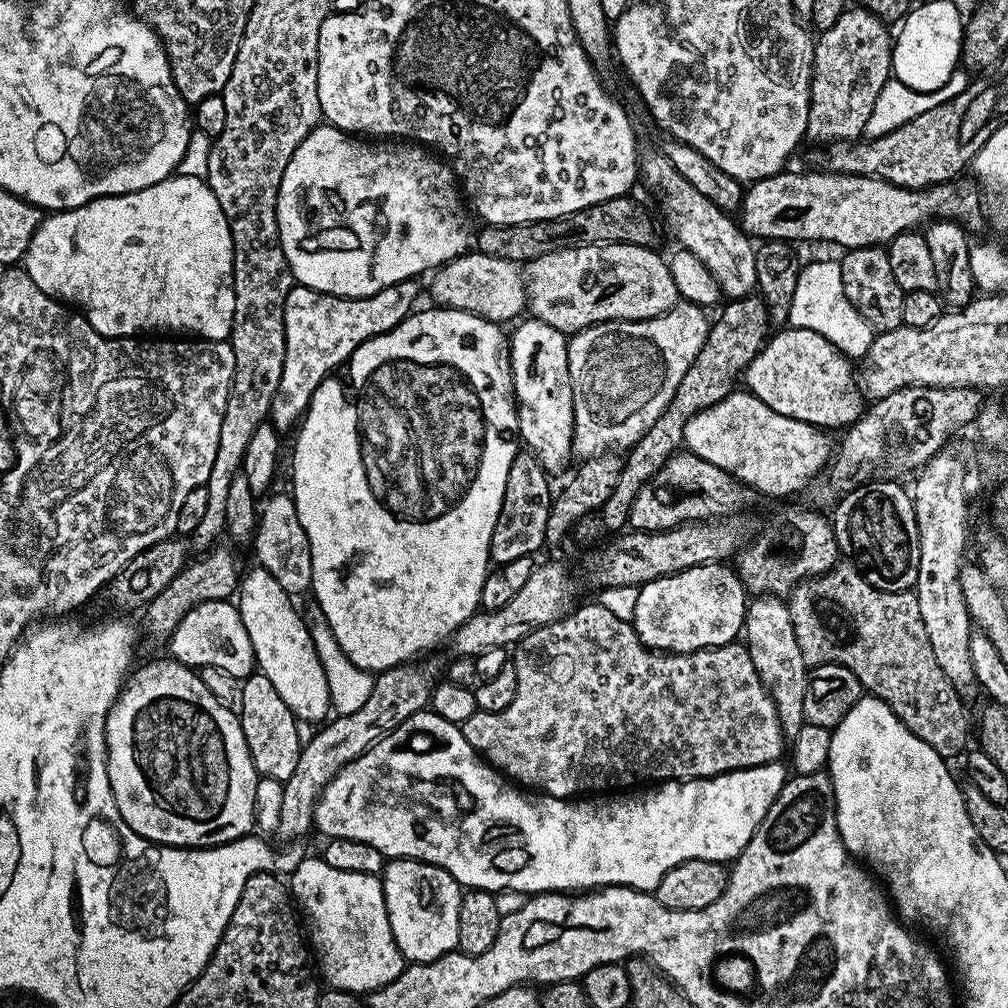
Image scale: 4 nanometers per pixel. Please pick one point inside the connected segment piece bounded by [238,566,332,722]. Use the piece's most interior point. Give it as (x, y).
(282, 641)

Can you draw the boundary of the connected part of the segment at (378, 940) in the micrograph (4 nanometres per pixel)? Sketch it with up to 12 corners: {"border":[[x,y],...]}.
{"border":[[305,858],[290,875],[325,985],[404,971],[377,877]]}

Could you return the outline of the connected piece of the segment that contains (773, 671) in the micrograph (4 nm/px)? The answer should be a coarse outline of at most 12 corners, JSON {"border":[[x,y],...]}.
{"border":[[749,599],[742,640],[785,737],[805,724],[810,668],[787,603]]}

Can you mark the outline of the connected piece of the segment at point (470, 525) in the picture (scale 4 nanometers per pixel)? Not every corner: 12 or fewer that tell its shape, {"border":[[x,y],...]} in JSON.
{"border":[[413,311],[320,383],[290,495],[373,674],[477,613],[510,340]]}

